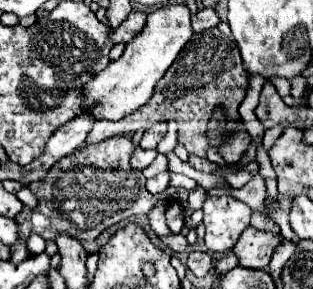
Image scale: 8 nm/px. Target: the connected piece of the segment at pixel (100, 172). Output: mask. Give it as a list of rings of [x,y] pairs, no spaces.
[[[112,136],[98,144],[78,148],[70,156],[56,162],[44,180],[30,184],[32,194],[38,198],[38,206],[24,206],[16,216],[20,238],[28,240],[32,234],[40,234],[46,242],[54,242],[58,234],[68,234],[80,242],[92,242],[112,224],[118,224],[130,216],[148,214],[158,200],[170,202],[176,198],[182,202],[188,198],[188,190],[174,186],[168,186],[160,194],[148,192],[144,174],[130,166],[132,152],[134,146],[128,138]]]

